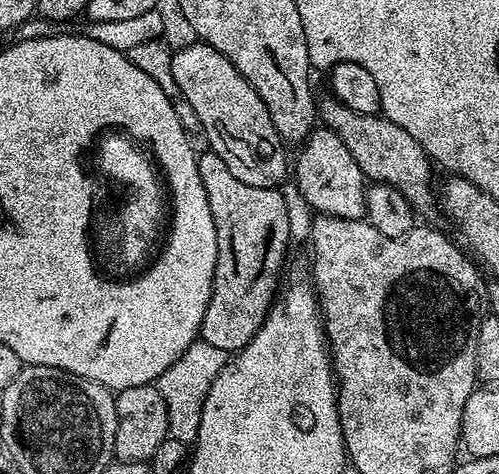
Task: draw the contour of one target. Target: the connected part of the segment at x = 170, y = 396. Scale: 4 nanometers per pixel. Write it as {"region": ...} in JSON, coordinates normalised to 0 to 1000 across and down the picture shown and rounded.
{"region":[[[399,715],[377,734],[313,804],[313,816],[329,840],[337,867],[339,922],[371,937],[397,926],[399,882],[413,846],[423,806],[437,795],[441,781],[459,766],[461,747]]]}

